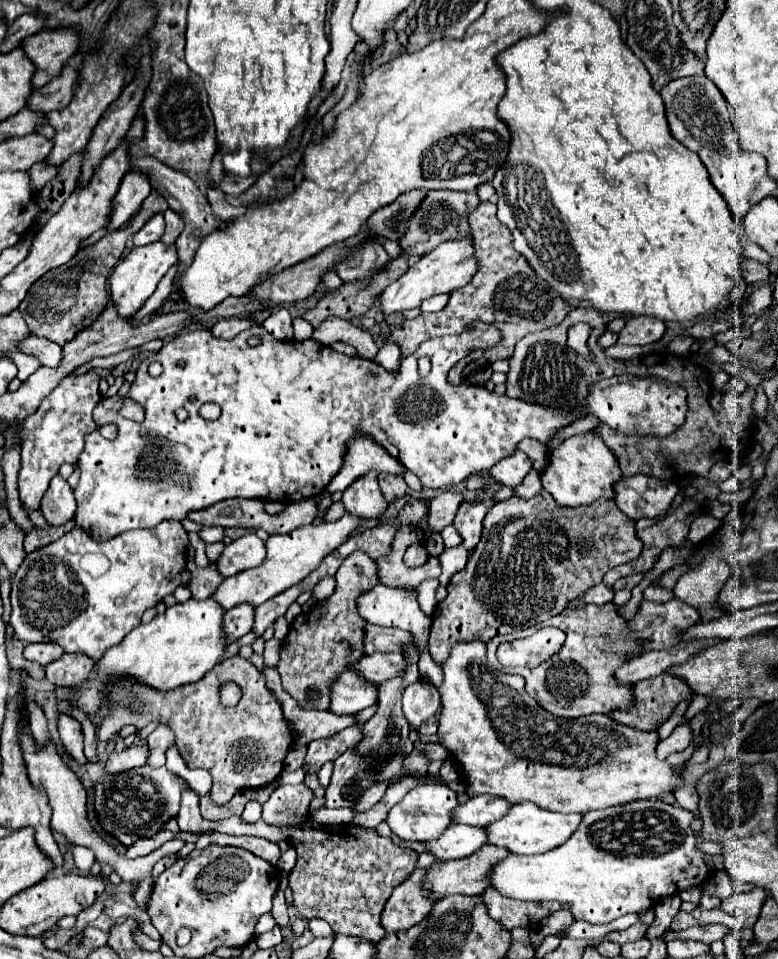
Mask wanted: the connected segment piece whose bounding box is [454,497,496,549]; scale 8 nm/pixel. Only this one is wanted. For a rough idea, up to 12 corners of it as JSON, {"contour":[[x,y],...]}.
{"contour":[[464,499],[454,527],[462,549],[474,549],[496,499]]}

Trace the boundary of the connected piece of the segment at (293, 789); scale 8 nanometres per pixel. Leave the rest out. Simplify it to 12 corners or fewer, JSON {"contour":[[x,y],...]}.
{"contour":[[280,785],[262,805],[266,823],[296,823],[314,791]]}

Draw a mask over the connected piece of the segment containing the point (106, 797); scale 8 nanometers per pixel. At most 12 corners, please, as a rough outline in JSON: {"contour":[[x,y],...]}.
{"contour":[[112,751],[96,783],[102,829],[126,847],[180,809],[184,781]]}

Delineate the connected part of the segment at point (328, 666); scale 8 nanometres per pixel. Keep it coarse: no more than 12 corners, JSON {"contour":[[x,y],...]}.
{"contour":[[354,551],[334,593],[282,641],[282,687],[330,709],[332,685],[364,653],[356,599],[380,585]]}

